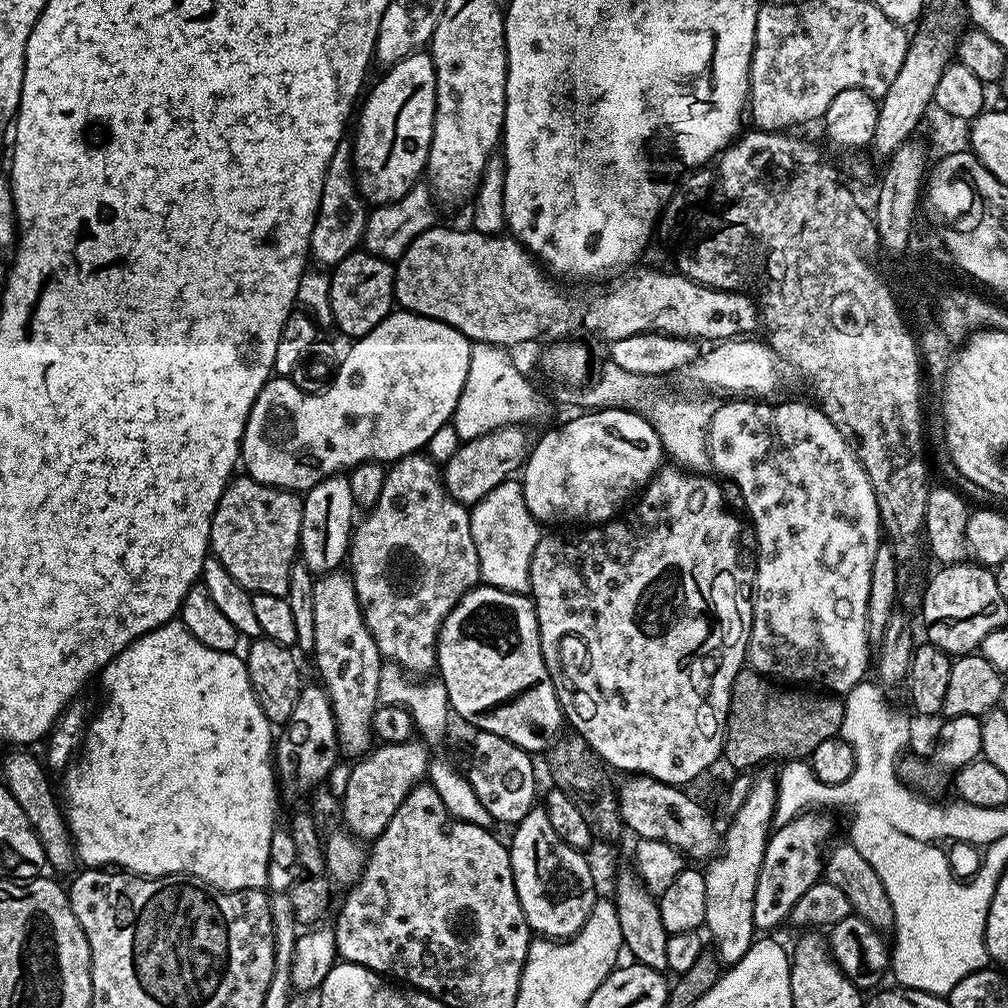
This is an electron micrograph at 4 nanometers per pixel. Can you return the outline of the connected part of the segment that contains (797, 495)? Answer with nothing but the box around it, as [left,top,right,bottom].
[708,402,882,694]

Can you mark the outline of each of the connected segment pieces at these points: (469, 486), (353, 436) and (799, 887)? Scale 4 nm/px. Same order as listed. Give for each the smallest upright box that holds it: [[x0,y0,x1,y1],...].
[[442,424,530,505],[240,310,473,494],[754,810,836,929]]

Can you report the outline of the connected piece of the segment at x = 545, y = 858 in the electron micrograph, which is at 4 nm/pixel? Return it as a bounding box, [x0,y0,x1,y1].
[508,806,598,941]

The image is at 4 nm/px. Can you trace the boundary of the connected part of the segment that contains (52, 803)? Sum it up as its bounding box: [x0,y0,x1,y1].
[2,750,78,873]

